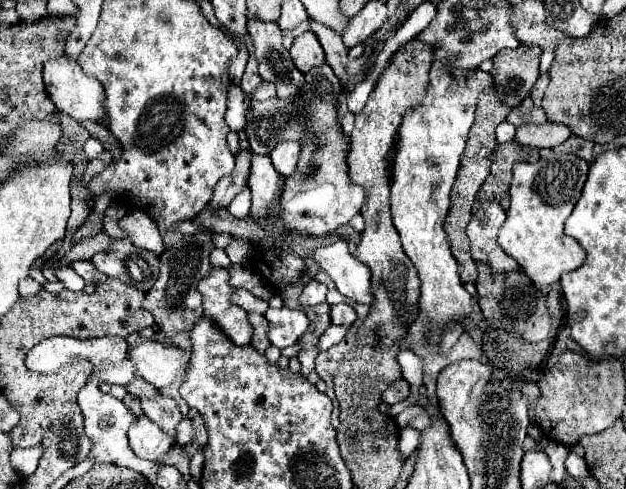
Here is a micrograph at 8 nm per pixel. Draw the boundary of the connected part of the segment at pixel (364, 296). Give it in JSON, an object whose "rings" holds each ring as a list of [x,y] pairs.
{"rings":[[[336,241],[330,245],[324,245],[320,249],[314,249],[310,255],[316,265],[330,275],[330,279],[336,283],[338,291],[356,303],[370,305],[370,271],[360,261],[354,261],[354,257],[348,251],[346,241]]]}

